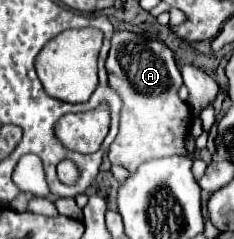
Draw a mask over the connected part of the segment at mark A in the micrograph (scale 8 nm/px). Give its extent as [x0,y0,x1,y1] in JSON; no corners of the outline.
[107,30,191,172]

